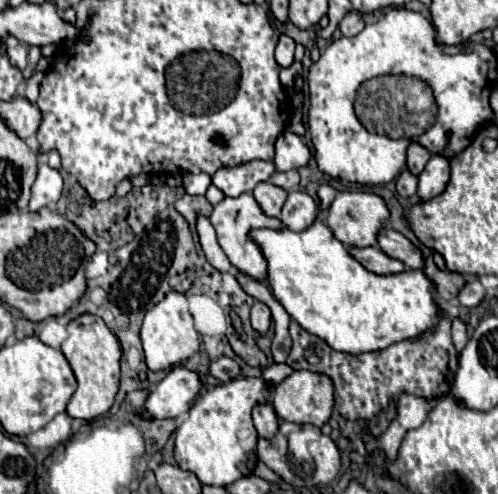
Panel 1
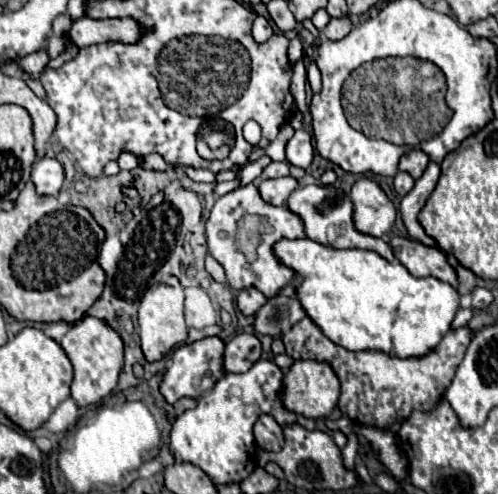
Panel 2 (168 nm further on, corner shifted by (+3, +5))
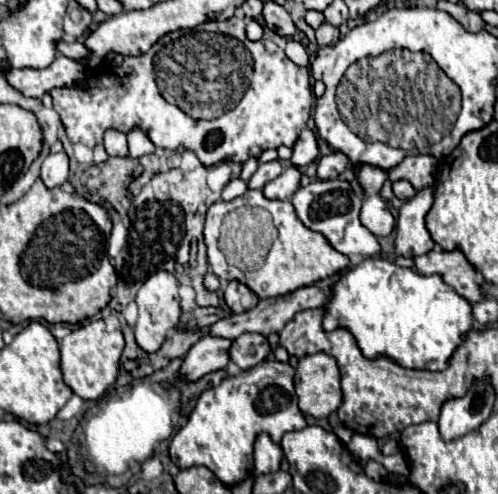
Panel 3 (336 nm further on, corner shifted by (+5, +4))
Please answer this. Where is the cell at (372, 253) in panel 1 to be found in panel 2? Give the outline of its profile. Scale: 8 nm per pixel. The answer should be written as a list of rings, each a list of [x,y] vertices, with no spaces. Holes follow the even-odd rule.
[[[306,185],[306,187],[298,187],[290,199],[288,199],[288,207],[290,211],[294,211],[296,215],[302,217],[304,221],[304,231],[312,241],[320,241],[326,247],[336,247],[336,249],[366,249],[366,251],[374,251],[378,255],[382,255],[386,261],[396,263],[396,257],[392,255],[390,245],[384,239],[372,237],[372,235],[364,235],[360,231],[356,231],[354,221],[352,221],[352,199],[348,193],[344,193],[342,189],[336,189],[334,185]]]

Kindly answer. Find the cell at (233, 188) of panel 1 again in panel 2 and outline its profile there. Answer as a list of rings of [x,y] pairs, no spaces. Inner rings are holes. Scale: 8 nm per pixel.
[[[262,155],[258,161],[244,165],[244,167],[240,169],[240,175],[238,175],[240,185],[248,185],[248,183],[252,183],[254,179],[258,179],[258,175],[262,173],[262,169],[264,169],[268,163],[270,163],[270,157],[268,157],[268,155]]]

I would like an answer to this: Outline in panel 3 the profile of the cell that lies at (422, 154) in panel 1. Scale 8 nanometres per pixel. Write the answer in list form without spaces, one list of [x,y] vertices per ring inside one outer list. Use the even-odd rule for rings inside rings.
[[[428,154],[406,156],[402,164],[398,164],[396,168],[388,172],[388,178],[392,182],[408,180],[418,190],[418,188],[426,188],[434,184],[434,168],[436,168],[434,156],[428,156]]]

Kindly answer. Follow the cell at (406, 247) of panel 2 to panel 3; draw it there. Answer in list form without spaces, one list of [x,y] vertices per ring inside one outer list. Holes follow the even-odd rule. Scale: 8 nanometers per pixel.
[[[432,250],[428,254],[416,256],[414,268],[422,276],[430,276],[430,274],[442,276],[442,280],[450,284],[470,304],[482,300],[476,270],[470,266],[470,262],[464,258],[460,250],[452,250],[452,252]]]

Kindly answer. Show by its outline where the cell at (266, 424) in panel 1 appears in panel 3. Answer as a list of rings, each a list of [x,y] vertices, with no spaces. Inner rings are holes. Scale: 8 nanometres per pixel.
[[[262,432],[254,442],[254,474],[276,472],[280,468],[282,448],[266,432]]]

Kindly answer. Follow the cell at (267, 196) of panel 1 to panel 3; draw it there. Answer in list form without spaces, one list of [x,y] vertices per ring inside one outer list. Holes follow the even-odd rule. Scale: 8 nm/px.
[[[290,166],[276,180],[268,182],[262,188],[262,192],[268,200],[290,200],[292,194],[298,190],[298,184],[300,184],[300,172],[298,168]]]

